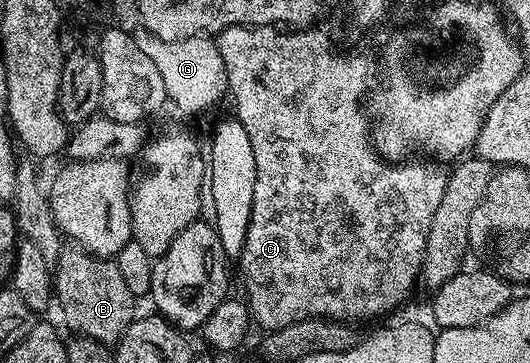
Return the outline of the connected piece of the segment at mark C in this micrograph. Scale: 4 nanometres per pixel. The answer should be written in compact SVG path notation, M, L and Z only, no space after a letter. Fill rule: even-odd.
M232 26L227 28L223 33L216 35L215 43L222 54L223 66L226 68L226 84L228 86L228 97L233 97L233 106L235 116L243 124L243 128L247 128L247 137L251 139L251 152L255 152L255 200L251 204L251 220L247 228L247 240L241 249L239 265L241 265L241 274L245 277L245 294L249 312L254 323L257 322L262 326L262 331L282 330L287 328L287 324L295 324L299 320L307 320L308 318L335 318L343 322L352 323L353 318L377 318L380 314L385 314L388 310L393 310L409 293L413 290L413 285L418 285L421 276L421 264L425 260L425 241L427 240L427 232L431 228L431 219L435 216L436 210L439 208L439 200L443 200L443 192L447 188L447 180L449 179L446 167L438 164L433 160L421 160L425 162L417 163L414 160L405 160L400 164L390 164L386 159L377 153L377 149L373 146L371 137L371 118L365 115L365 110L361 107L361 97L365 94L365 85L369 82L369 70L365 67L365 62L361 58L356 58L353 54L344 54L343 51L337 50L337 46L333 43L333 38L325 30L313 30L317 28L278 28L275 26Z

